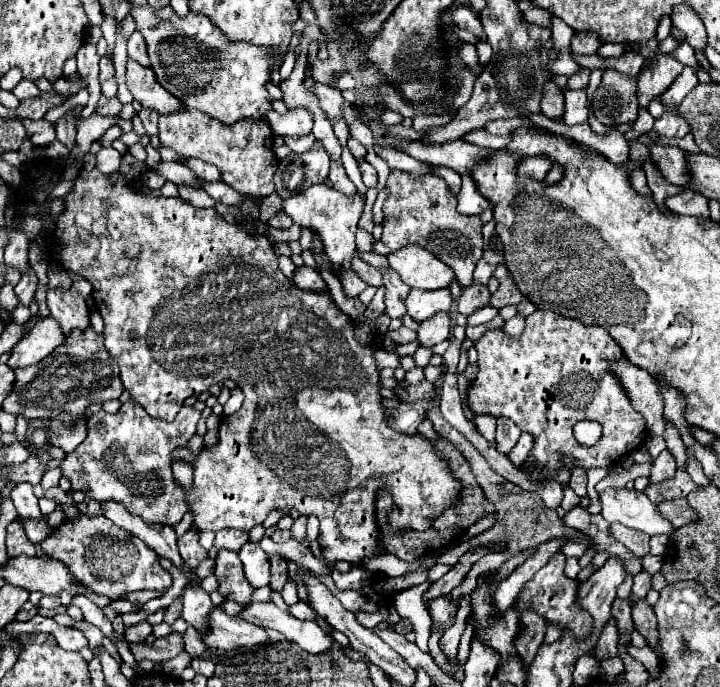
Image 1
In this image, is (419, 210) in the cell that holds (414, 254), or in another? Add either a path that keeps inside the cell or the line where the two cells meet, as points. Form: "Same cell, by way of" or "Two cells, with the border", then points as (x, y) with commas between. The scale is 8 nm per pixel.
Two cells, with the border (389, 252), (397, 251), (411, 244), (420, 245), (420, 247), (430, 251), (440, 261), (446, 263), (448, 267), (451, 267), (455, 273), (455, 278)

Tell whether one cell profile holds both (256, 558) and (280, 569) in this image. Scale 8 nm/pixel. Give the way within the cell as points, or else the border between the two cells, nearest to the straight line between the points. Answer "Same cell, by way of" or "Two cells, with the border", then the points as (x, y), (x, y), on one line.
Two cells, with the border (269, 555), (269, 560), (272, 564), (271, 579), (269, 585)

